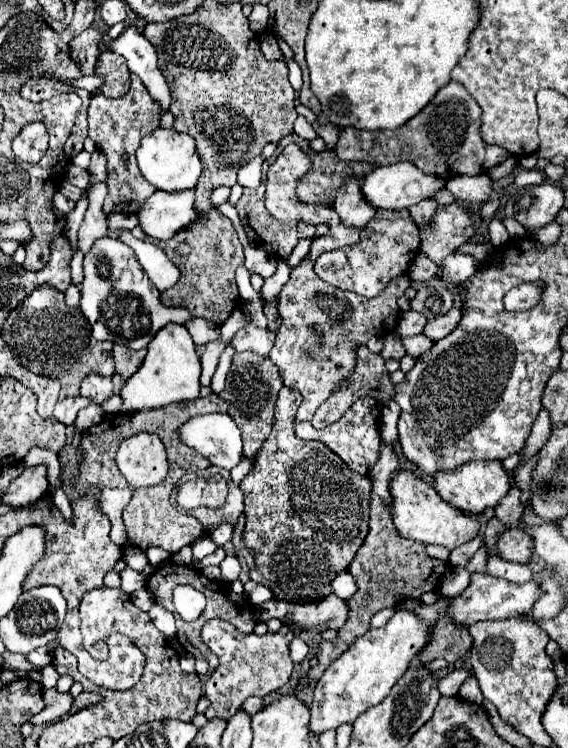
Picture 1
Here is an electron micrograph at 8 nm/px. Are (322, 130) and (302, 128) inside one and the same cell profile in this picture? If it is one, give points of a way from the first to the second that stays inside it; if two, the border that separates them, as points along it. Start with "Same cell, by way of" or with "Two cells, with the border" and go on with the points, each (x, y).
Two cells, with the border (298, 114), (307, 118), (307, 122), (313, 126), (313, 130), (317, 132), (319, 138)

